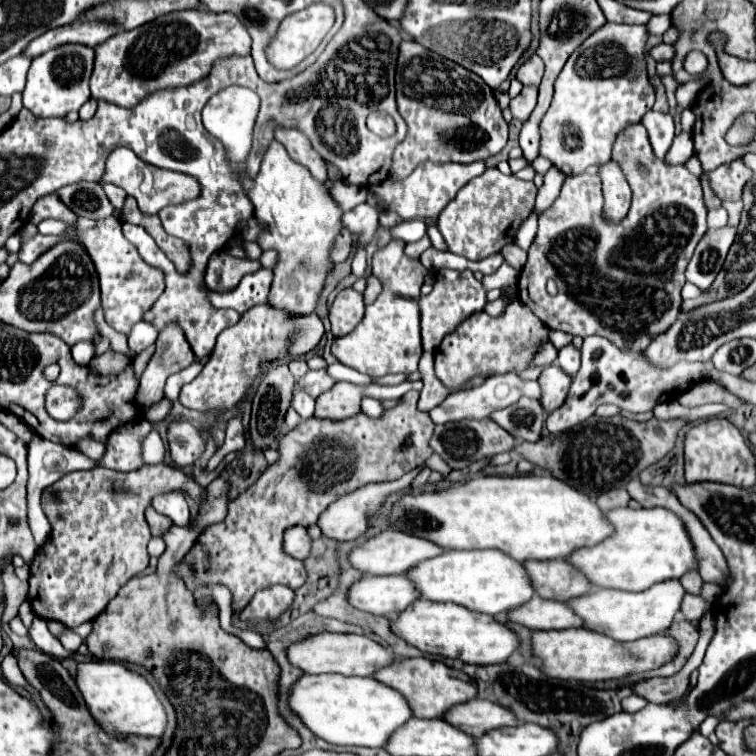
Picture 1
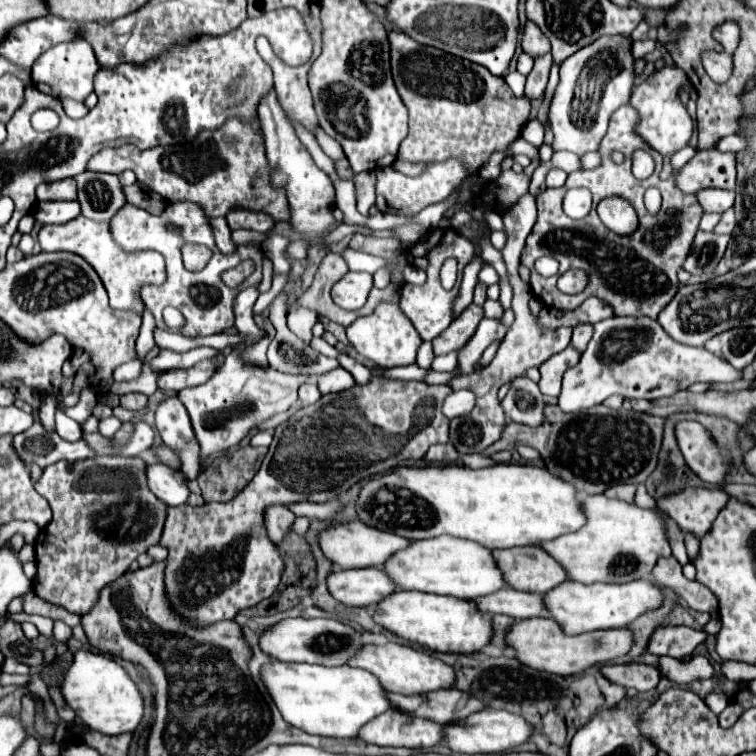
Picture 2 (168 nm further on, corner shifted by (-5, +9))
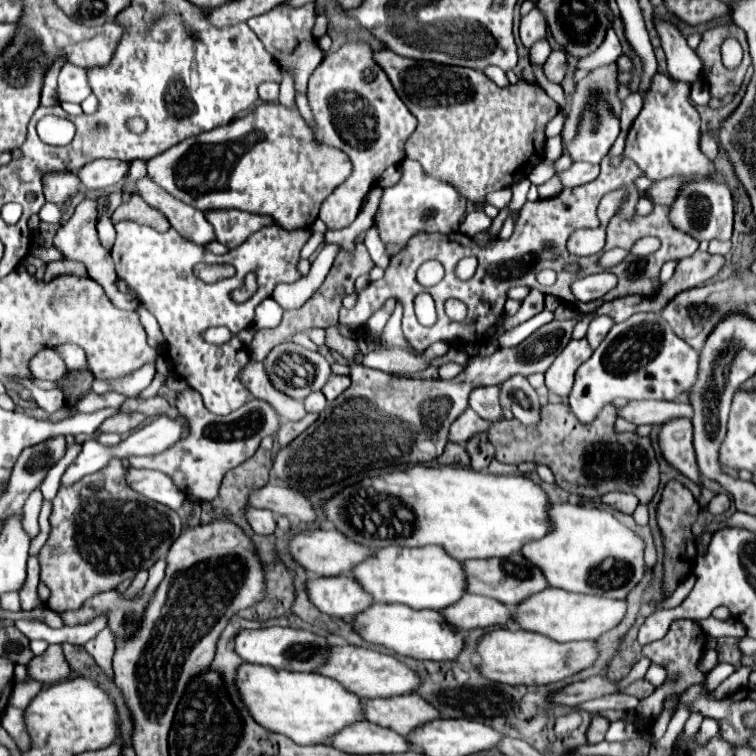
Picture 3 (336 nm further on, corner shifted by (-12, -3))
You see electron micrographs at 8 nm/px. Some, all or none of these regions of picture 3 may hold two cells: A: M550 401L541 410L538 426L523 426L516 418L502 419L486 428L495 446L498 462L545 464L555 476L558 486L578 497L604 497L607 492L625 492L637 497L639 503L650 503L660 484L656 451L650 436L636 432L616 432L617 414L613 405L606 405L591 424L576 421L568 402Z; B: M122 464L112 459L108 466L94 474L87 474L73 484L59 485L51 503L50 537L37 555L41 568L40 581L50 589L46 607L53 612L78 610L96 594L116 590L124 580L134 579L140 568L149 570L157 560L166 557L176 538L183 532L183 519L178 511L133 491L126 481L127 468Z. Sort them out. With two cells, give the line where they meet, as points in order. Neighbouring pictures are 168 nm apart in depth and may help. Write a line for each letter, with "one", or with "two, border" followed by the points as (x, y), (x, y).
A: one
B: one

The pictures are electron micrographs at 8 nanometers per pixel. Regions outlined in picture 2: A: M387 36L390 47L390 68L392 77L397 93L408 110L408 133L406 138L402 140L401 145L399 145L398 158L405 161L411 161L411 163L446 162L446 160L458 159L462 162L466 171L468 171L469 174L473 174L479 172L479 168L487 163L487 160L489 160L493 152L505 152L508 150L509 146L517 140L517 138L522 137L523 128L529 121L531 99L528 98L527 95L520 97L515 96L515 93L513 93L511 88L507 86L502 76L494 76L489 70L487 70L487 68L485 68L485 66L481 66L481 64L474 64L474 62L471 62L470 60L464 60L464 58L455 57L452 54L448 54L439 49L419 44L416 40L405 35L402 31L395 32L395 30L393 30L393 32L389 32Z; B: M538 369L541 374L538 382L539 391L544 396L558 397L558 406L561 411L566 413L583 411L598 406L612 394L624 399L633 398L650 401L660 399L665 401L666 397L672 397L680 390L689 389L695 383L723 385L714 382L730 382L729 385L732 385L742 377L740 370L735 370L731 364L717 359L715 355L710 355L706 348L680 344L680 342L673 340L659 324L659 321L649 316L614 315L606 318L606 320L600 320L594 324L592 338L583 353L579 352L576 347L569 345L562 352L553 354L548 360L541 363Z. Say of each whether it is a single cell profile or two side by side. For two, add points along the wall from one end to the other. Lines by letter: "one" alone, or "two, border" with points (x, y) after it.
A: one
B: two, border (581, 353), (579, 359), (562, 374), (558, 397)

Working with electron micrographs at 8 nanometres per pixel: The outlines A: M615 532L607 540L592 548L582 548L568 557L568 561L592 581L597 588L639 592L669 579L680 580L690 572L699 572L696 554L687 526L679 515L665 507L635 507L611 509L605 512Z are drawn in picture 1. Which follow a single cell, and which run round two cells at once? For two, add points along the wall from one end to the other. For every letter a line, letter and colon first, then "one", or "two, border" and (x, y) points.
A: one

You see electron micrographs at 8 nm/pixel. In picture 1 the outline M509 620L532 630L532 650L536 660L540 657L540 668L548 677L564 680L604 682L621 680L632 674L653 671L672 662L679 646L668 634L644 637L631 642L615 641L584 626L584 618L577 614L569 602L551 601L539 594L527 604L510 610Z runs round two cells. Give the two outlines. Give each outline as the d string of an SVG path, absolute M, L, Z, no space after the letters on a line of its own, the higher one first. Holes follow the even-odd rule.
M539 594L520 608L510 610L507 617L529 627L532 632L584 627L584 618L573 610L569 602L551 601Z
M584 626L563 630L535 631L532 633L532 650L536 660L540 657L544 661L544 665L540 662L540 668L548 677L564 680L604 682L621 680L632 674L642 674L659 669L672 662L676 654L678 654L679 646L676 640L673 637L669 637L668 634L644 637L637 641L620 642Z

